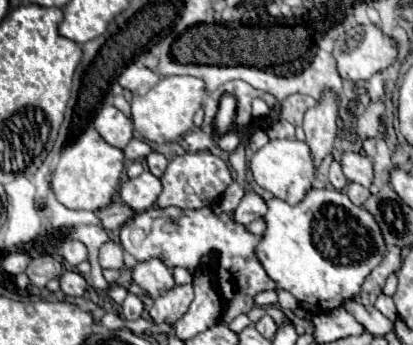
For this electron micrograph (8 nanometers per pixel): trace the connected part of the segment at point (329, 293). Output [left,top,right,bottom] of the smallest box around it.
[256,189,386,313]

